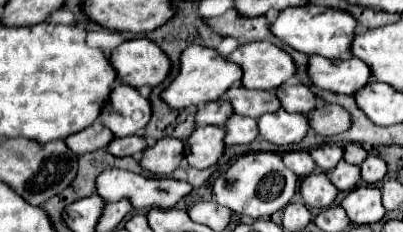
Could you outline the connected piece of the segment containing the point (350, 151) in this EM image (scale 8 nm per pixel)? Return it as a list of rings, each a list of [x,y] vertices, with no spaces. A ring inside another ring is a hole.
[[[349,143],[349,145],[343,147],[343,159],[345,159],[347,163],[361,165],[361,161],[363,161],[365,157],[367,157],[367,151],[365,151],[361,145],[353,145],[353,143]]]

